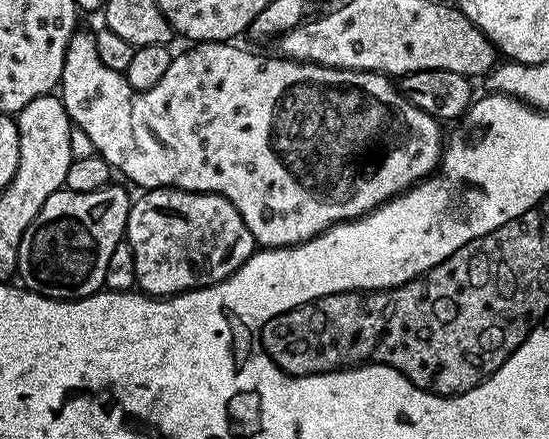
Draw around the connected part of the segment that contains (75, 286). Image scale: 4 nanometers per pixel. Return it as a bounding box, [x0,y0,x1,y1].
[17,185,133,299]

